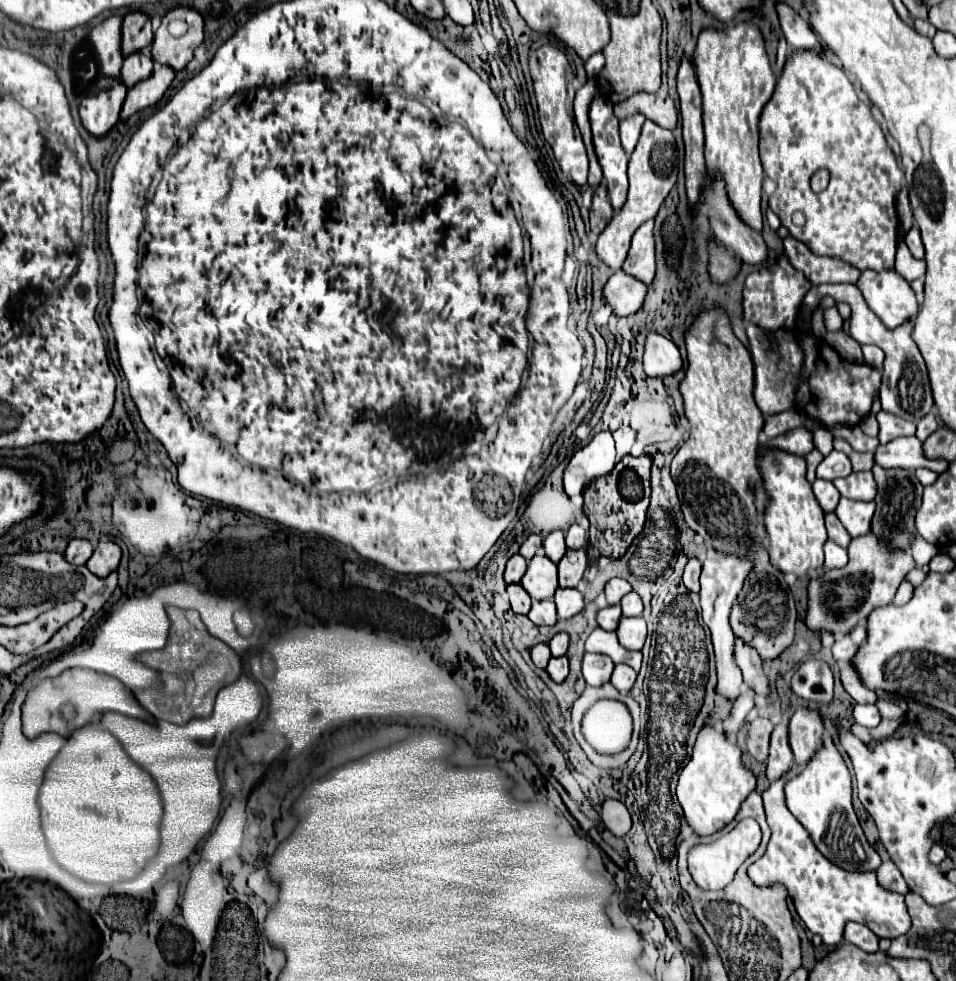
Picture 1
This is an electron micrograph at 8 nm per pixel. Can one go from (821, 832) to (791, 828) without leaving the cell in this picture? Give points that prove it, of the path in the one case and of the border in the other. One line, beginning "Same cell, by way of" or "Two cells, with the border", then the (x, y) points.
Two cells, with the border (787, 778), (784, 789), (786, 806), (794, 815), (794, 818), (810, 833), (816, 848), (830, 862), (848, 872), (876, 873)

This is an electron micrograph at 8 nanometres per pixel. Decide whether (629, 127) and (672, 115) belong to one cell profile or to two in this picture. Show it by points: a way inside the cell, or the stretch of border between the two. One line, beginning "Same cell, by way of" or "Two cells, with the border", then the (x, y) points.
Two cells, with the border (619, 119), (624, 119), (634, 114), (643, 114), (647, 119)

